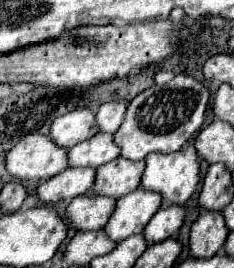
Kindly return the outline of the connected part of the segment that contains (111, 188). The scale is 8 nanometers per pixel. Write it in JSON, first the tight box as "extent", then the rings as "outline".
{"extent":[90,158,144,198],"outline":[[[116,158],[96,168],[94,186],[90,192],[98,196],[122,198],[140,186],[142,170],[144,162],[130,162],[126,158]]]}

